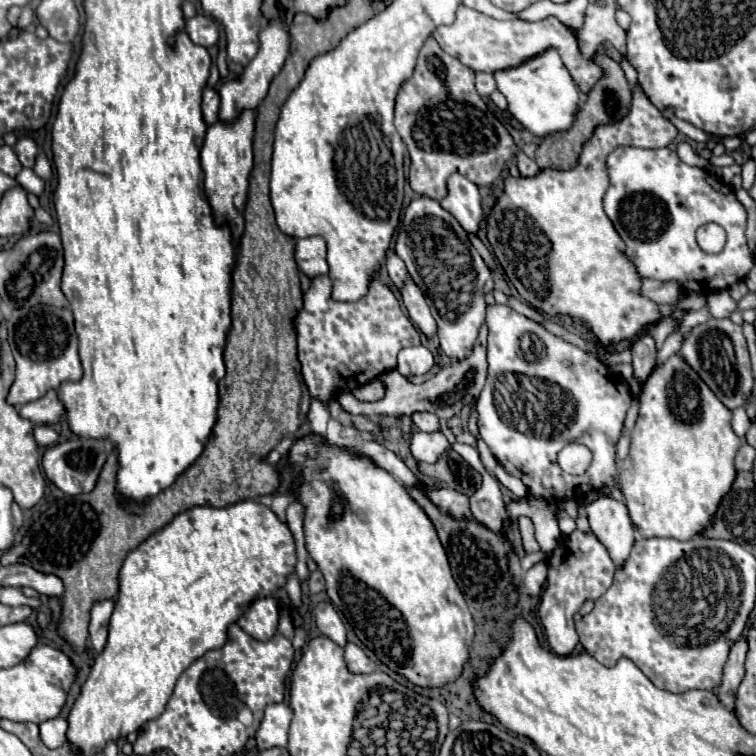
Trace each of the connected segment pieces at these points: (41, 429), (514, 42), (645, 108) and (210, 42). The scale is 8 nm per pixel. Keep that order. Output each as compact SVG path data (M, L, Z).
M36 426L34 436L36 436L36 442L40 446L52 446L52 444L58 442L58 434L52 426Z
M460 6L456 12L456 20L448 26L438 26L432 36L436 38L436 42L440 44L440 48L444 52L448 52L450 56L458 58L464 66L472 68L474 72L500 72L500 70L510 70L520 66L522 62L554 48L558 50L562 62L566 64L570 76L574 78L576 86L580 92L588 94L594 84L604 76L602 66L598 66L592 58L584 58L576 36L570 28L566 28L560 20L556 20L554 16L548 16L544 20L538 22L526 22L526 20L494 20L478 10L472 10L468 6Z
M640 86L632 88L632 108L620 124L608 124L596 128L592 140L584 144L580 160L572 170L542 170L532 178L506 178L504 194L498 198L496 206L488 216L488 240L494 248L496 260L504 268L510 282L516 286L518 294L538 312L552 318L556 314L566 314L582 320L600 346L612 348L614 344L634 338L640 330L650 324L664 320L664 314L658 310L658 304L640 294L642 280L636 266L624 254L624 240L616 232L614 224L602 208L602 198L608 190L608 168L606 156L618 146L636 146L636 148L664 148L670 146L678 130L662 118L660 110L648 100Z
M198 14L198 16L188 18L186 24L184 24L184 30L190 36L190 40L194 44L198 44L198 46L210 48L210 46L214 46L218 42L218 26L208 16Z

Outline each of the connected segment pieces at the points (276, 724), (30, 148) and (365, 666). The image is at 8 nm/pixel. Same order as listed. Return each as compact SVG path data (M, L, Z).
M284 702L270 704L264 712L260 728L256 732L258 750L268 750L274 746L286 746L288 742L288 728L292 720L292 708Z
M22 136L16 146L14 146L14 152L18 156L18 160L22 162L22 166L34 166L34 160L36 160L36 154L38 154L38 148L36 148L36 142L28 136Z
M346 644L346 666L354 674L370 674L376 670L376 664L356 644Z

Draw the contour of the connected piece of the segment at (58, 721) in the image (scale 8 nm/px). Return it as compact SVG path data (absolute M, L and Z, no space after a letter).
M52 718L40 724L40 736L44 744L48 744L48 748L56 748L58 742L66 742L64 738L66 728L68 728L68 722L64 718Z

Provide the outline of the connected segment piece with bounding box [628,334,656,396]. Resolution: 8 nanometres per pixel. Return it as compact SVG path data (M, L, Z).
M646 334L642 338L638 338L632 346L632 366L634 366L634 376L628 380L630 392L634 396L640 394L640 382L646 380L652 372L654 360L656 360L656 348L654 348L654 340Z

